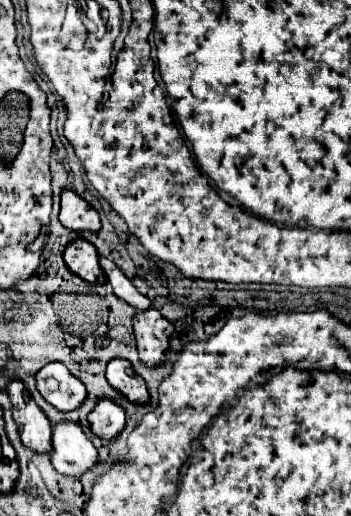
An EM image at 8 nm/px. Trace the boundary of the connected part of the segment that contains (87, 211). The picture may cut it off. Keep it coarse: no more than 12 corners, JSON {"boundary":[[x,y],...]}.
{"boundary":[[72,189],[62,191],[60,223],[98,231],[98,211]]}

